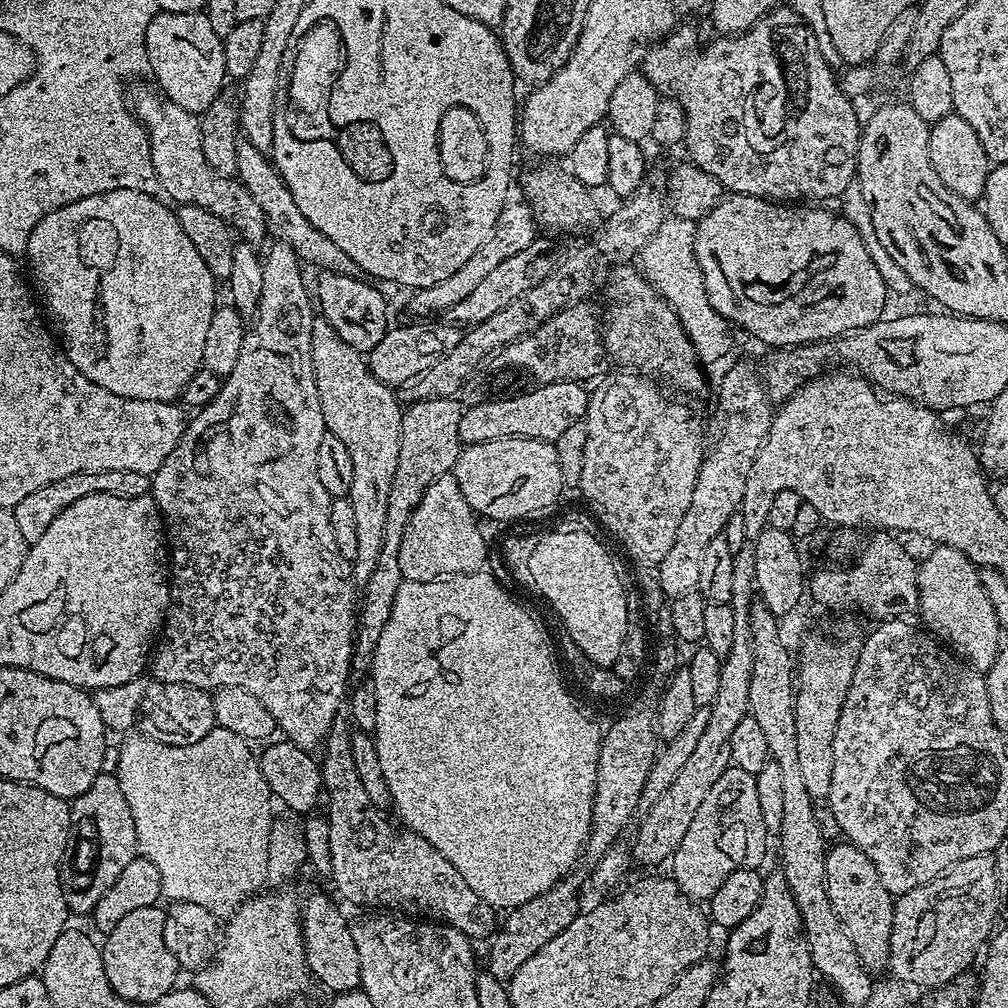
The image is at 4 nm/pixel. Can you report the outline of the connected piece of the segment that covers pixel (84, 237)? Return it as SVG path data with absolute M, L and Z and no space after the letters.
M110 190L110 191L109 191L109 192L103 192L103 193L102 193L102 194L94 194L94 195L93 195L93 196L87 196L87 197L86 197L86 198L82 198L82 199L81 199L81 200L76 200L76 201L75 201L75 202L73 202L73 203L72 203L72 204L63 204L63 205L61 205L61 207L60 207L60 208L55 208L55 209L53 209L53 211L52 211L52 212L47 212L47 213L46 213L46 215L45 215L45 216L43 216L43 218L41 218L41 220L39 220L39 221L38 221L38 222L37 222L37 223L36 223L36 225L35 225L35 226L34 226L34 230L33 230L33 231L32 231L32 232L31 232L31 234L30 234L30 235L29 235L29 236L28 236L28 251L27 251L27 253L26 253L26 261L27 261L27 260L28 260L28 264L29 264L29 266L30 266L30 267L32 267L32 276L33 276L33 278L34 278L34 279L36 279L36 288L37 288L37 289L36 289L36 288L35 288L35 291L36 291L36 292L37 292L37 293L38 293L38 296L39 296L39 292L38 292L38 291L40 291L40 296L41 296L41 297L40 297L40 296L39 296L39 299L40 299L40 300L41 300L41 301L42 301L42 304L43 304L43 300L42 300L42 299L44 299L44 304L45 304L45 305L44 305L44 304L43 304L43 307L44 307L44 308L45 308L45 309L46 309L46 312L47 312L47 308L46 308L46 307L48 307L48 312L49 312L49 314L50 314L50 315L52 315L52 316L53 316L53 318L54 318L54 319L56 319L56 324L57 324L57 326L58 326L58 327L60 327L60 332L59 332L59 331L58 331L58 336L59 336L59 339L60 339L60 340L61 340L61 341L62 341L62 347L63 347L63 349L64 349L64 353L65 353L65 354L66 354L66 355L67 355L67 356L68 356L68 361L70 361L70 363L72 363L72 365L73 365L73 366L74 366L74 367L75 367L75 368L76 368L76 369L77 369L77 370L79 370L79 371L80 371L80 372L81 372L81 373L82 373L82 374L86 374L86 378L90 378L90 382L94 382L94 383L95 383L95 384L97 384L97 385L98 385L98 386L102 386L102 387L103 387L103 388L105 388L105 389L106 389L106 390L110 390L110 394L118 394L118 395L119 395L119 396L121 396L121 397L122 397L122 398L130 398L130 399L131 399L131 400L149 400L149 401L150 401L150 402L158 402L158 403L159 403L159 404L167 404L167 403L169 403L169 402L172 402L172 401L175 401L175 400L176 400L176 399L177 399L177 397L179 397L179 396L180 396L180 395L181 395L181 393L183 393L183 390L184 390L184 386L185 386L185 384L186 384L186 382L188 382L188 381L189 381L189 380L190 380L190 378L192 378L192 377L193 377L193 376L194 376L194 374L195 374L195 373L196 373L196 372L197 372L197 371L198 371L198 369L199 369L199 368L200 368L200 367L201 367L201 366L202 366L202 365L203 365L203 362L204 362L204 347L205 347L205 346L206 346L206 330L210 330L210 318L211 318L211 317L212 317L212 314L213 314L213 312L215 312L215 311L216 311L216 309L217 309L217 307L218 307L218 301L216 301L216 287L218 287L218 281L217 281L217 279L216 279L216 277L215 277L215 276L212 276L212 275L211 275L211 274L210 274L210 270L209 270L209 269L208 269L208 267L207 267L207 266L206 266L206 262L202 262L202 258L201 258L201 257L200 257L200 255L198 255L198 250L194 250L194 245L192 245L192 243L190 243L190 238L186 238L186 234L182 234L182 226L178 226L178 218L177 218L177 217L176 217L176 213L175 213L175 211L173 211L173 209L172 209L172 208L171 208L171 207L170 207L170 208L169 208L169 209L168 209L168 208L167 208L167 206L168 206L168 207L169 207L169 205L168 205L168 204L167 204L167 203L165 203L165 201L164 201L164 200L163 200L163 199L160 199L160 198L157 198L157 197L156 197L156 196L147 196L147 195L146 195L146 194L145 194L145 193L144 193L144 192L139 192L139 191L138 191L138 190Z

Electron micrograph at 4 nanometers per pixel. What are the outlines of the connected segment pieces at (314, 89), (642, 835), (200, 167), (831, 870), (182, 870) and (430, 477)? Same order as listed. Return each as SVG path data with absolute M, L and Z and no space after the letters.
M316 16L296 40L286 42L280 78L286 92L288 88L288 100L292 103L294 115L298 118L326 118L326 110L330 110L330 94L346 65L344 27L337 22L336 16Z
M747 546L739 550L734 555L734 578L732 579L734 595L732 596L732 609L736 619L736 633L734 634L734 646L730 646L730 654L722 658L722 678L718 685L718 698L708 708L708 721L706 730L702 730L702 738L698 738L698 743L694 745L694 750L690 754L690 759L683 764L682 771L678 778L674 778L674 783L670 785L670 790L658 798L647 809L644 821L640 824L640 829L636 832L636 841L631 841L630 856L633 861L640 864L660 864L671 861L672 855L678 850L682 838L686 838L686 830L690 830L690 822L694 822L694 814L698 814L698 809L702 806L702 801L706 794L710 794L710 786L722 778L722 774L731 765L730 758L730 737L734 734L734 726L742 722L742 718L748 715L748 699L750 698L750 674L754 670L754 650L752 649L752 636L748 633L748 609L754 603L753 593L756 592L756 575L754 574L754 547Z
M132 82L125 87L124 105L148 129L152 165L154 174L158 174L160 192L169 201L176 200L177 205L202 206L202 210L218 214L218 218L228 221L235 229L241 241L253 246L259 245L258 242L263 238L264 230L266 231L262 210L258 210L258 202L250 198L250 190L246 190L246 186L242 186L240 181L233 177L219 176L206 162L206 156L202 154L200 116L182 110L182 106L164 99L151 83L136 83L140 82Z
M836 842L826 852L826 882L830 902L842 922L846 926L846 934L854 942L854 950L858 950L858 958L869 973L885 971L888 968L890 954L890 934L894 922L894 898L882 886L882 878L878 870L874 870L874 862L862 854L853 844Z
M219 726L190 746L170 746L139 734L125 740L128 741L116 756L114 775L130 805L130 814L134 814L137 853L154 862L158 869L163 899L206 906L217 918L231 916L245 900L257 895L268 880L268 835L274 819L274 800L260 776L253 745L233 730Z
M443 396L433 400L419 400L407 405L402 411L402 434L398 446L398 470L394 470L394 482L390 482L390 498L386 502L386 530L382 538L382 554L378 554L378 566L374 566L374 574L362 586L364 601L358 604L358 636L368 642L374 642L382 638L382 630L386 630L386 622L390 622L390 614L394 610L394 598L398 598L398 586L405 579L402 570L398 566L398 550L402 546L402 534L406 530L406 522L410 520L410 514L418 506L422 494L438 478L449 475L455 469L456 459L460 457L462 445L458 438L458 418L461 405L456 405L455 399Z

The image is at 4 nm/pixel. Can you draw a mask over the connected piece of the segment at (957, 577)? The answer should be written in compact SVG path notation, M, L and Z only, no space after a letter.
M936 546L931 550L933 552L919 565L919 615L924 615L923 623L929 633L951 645L973 668L987 673L1002 647L1002 629L994 606L990 606L990 598L986 598L986 590L982 590L980 569L966 558L966 554L953 548Z

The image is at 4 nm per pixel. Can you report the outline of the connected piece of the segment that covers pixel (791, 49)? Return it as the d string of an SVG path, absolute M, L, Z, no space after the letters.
M777 6L765 14L757 24L753 24L747 32L728 34L716 38L713 44L708 44L704 52L700 52L700 44L696 41L696 32L692 28L680 26L663 40L651 45L645 52L642 61L644 77L661 93L667 94L679 102L686 114L686 134L683 147L688 148L687 159L706 174L718 178L718 182L729 193L738 196L760 196L764 200L777 202L828 202L831 196L843 197L846 186L856 180L856 159L860 149L860 133L862 131L862 116L856 113L853 97L847 96L841 81L832 73L833 65L822 54L818 46L818 38L810 30L808 23L787 6Z

